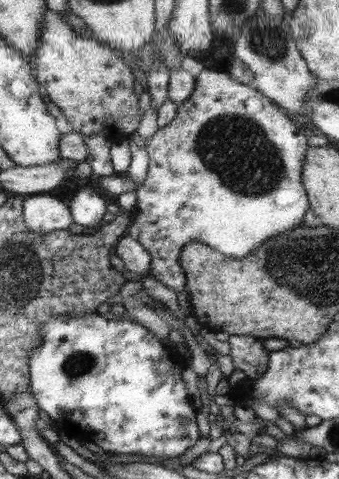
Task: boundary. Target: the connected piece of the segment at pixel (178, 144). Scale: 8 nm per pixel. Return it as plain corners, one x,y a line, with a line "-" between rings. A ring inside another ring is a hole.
204,69
196,76
195,92
187,98
186,101
178,105
176,116
172,122
158,127
155,135
147,142
146,148
149,154
148,174
144,182
135,191
137,199
134,206
135,221
131,222
128,233
136,240
144,249
150,253
152,257
152,278
162,282
169,289
179,293
184,291
187,285
187,274
184,272
183,264
180,264
180,257
184,246
191,242
206,243
207,246
214,247
220,254
230,256
230,258
246,258
248,254
252,254
250,250
256,250
256,246
260,246
266,238
294,230
294,225
299,225
304,222
304,214
310,208
310,201
303,186
303,162
306,161
307,146
306,134
299,129
299,126
294,126
292,120
286,116
286,112
282,111
271,99
262,97
258,89
254,85
245,85
244,83
236,82
231,78
228,71
-
262,97
263,107
258,112
246,112
246,100
248,98

